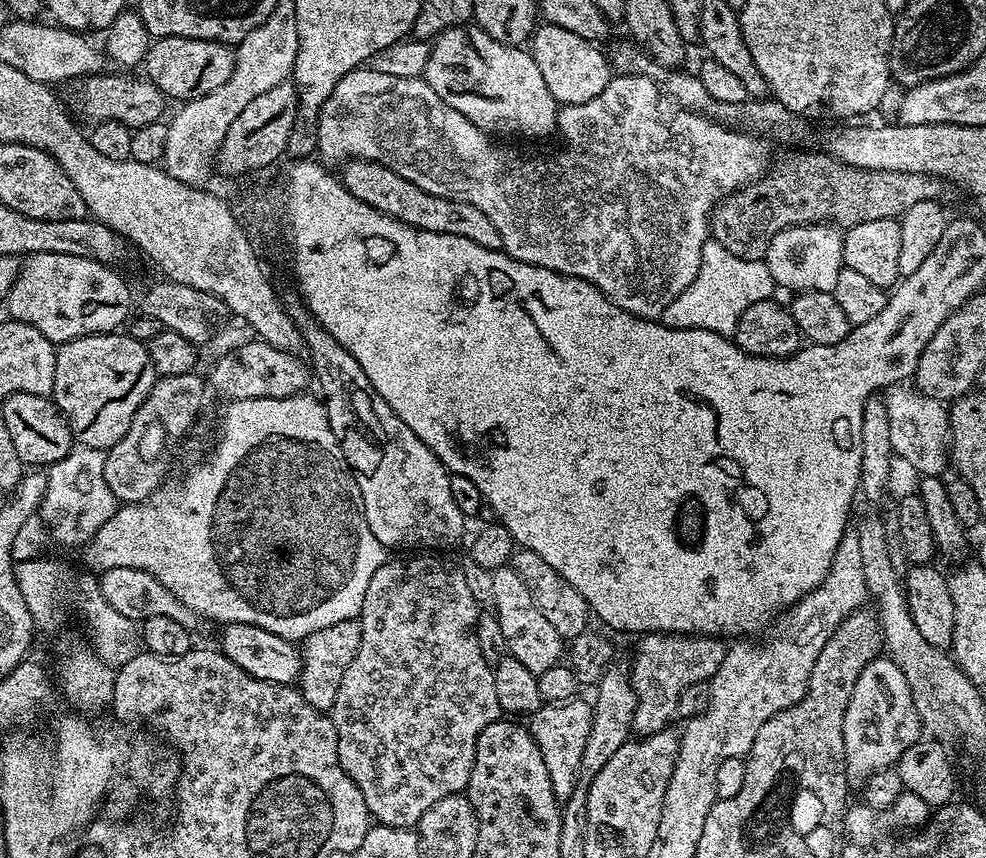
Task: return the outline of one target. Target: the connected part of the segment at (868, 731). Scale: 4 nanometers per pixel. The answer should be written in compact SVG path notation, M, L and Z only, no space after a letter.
M877 658L868 663L866 670L862 670L862 674L858 674L858 678L854 682L854 694L850 694L850 702L844 711L844 772L848 775L849 789L856 790L856 788L863 789L868 783L868 779L876 772L880 772L883 768L893 767L903 752L910 750L910 746L914 746L916 740L921 739L922 725L920 723L920 715L916 713L914 706L914 698L910 686L906 682L906 678L902 674L902 670L895 664L891 658Z

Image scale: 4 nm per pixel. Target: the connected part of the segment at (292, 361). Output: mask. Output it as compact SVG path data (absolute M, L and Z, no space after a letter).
M251 338L241 346L237 352L228 352L220 356L212 364L212 369L206 372L206 384L220 396L225 396L225 401L253 400L254 398L286 398L287 396L298 396L305 391L304 388L310 384L310 368L307 363L300 361L299 355L291 352L283 352L274 346L267 344L265 340Z

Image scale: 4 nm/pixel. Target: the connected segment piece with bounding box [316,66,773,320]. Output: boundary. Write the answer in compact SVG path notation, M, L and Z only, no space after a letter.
M361 66L346 74L346 78L337 80L334 90L328 93L328 99L323 101L316 129L318 156L321 161L337 166L349 160L373 160L402 174L402 178L430 194L450 198L454 202L470 202L470 206L478 206L478 210L482 210L482 214L486 214L486 218L494 222L494 227L502 238L502 250L510 258L590 282L622 310L645 320L655 320L663 317L664 308L670 306L670 302L674 302L674 298L678 298L678 294L682 294L682 290L686 290L690 282L694 282L698 266L702 262L702 246L710 238L710 221L720 201L759 180L769 167L773 156L763 135L720 124L717 120L700 115L699 112L689 112L650 77L648 74L616 74L606 86L606 90L598 94L598 98L590 98L590 102L581 104L563 105L558 112L558 136L564 139L564 149L561 152L552 152L549 156L536 156L531 160L512 148L503 148L502 145L495 144L492 141L495 139L489 133L474 126L474 122L470 122L462 114L458 114L454 106L446 106L446 102L442 102L442 98L438 98L438 94L430 90L424 79L394 77L391 74L378 73L371 66Z

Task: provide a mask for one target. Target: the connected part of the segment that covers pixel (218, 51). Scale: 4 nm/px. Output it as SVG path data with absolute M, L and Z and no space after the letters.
M158 36L149 43L142 61L143 75L162 90L169 101L197 100L210 90L218 90L234 74L235 51L217 40L199 40L181 36Z

